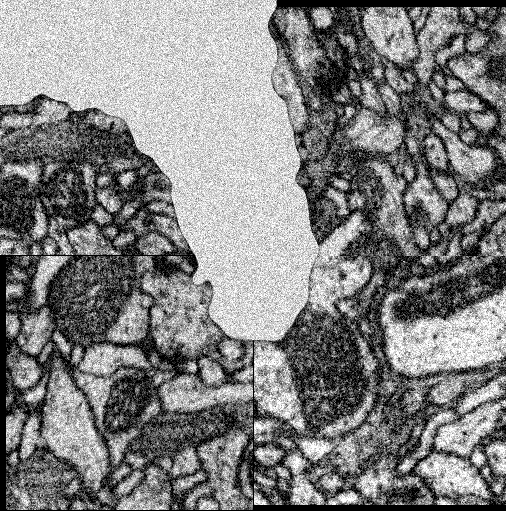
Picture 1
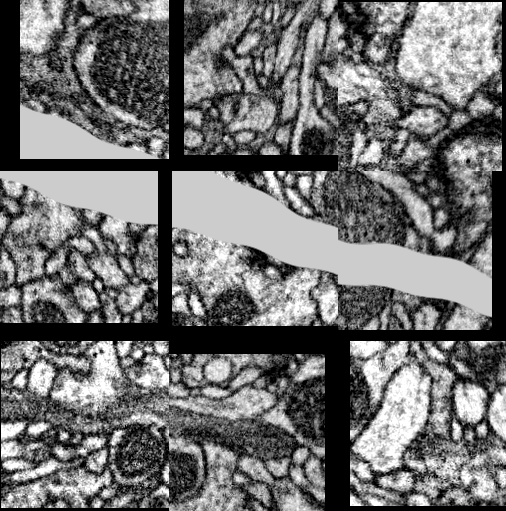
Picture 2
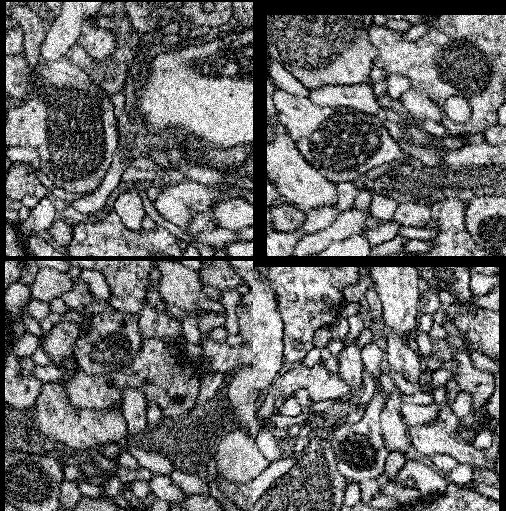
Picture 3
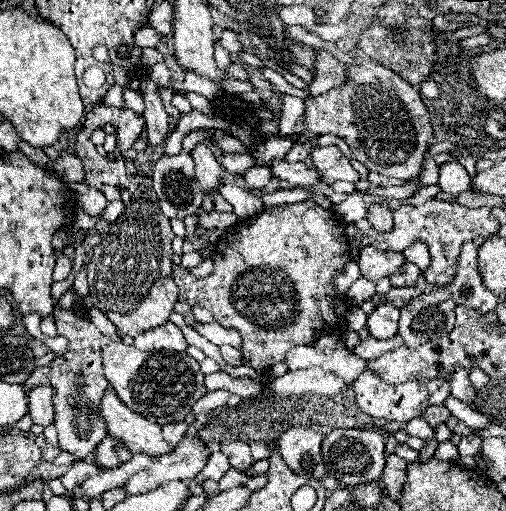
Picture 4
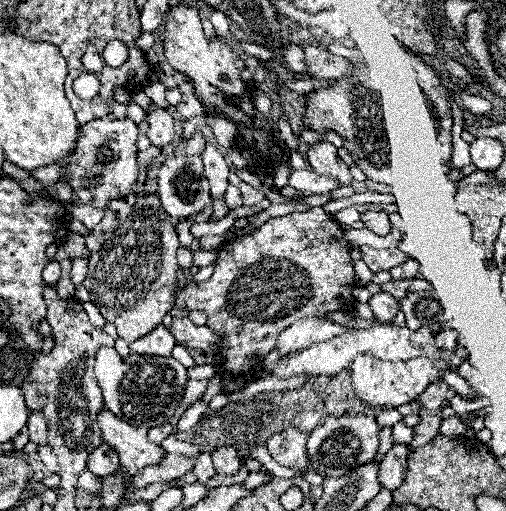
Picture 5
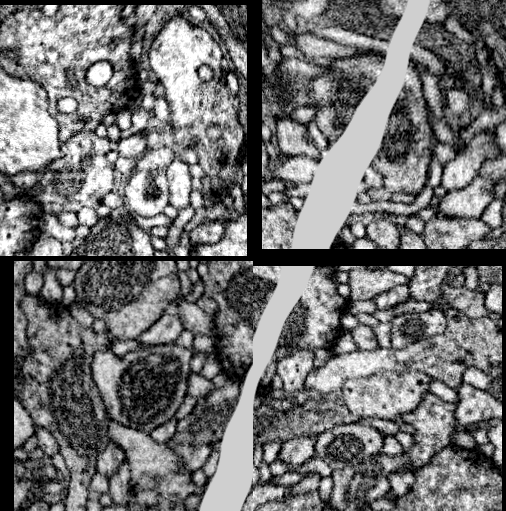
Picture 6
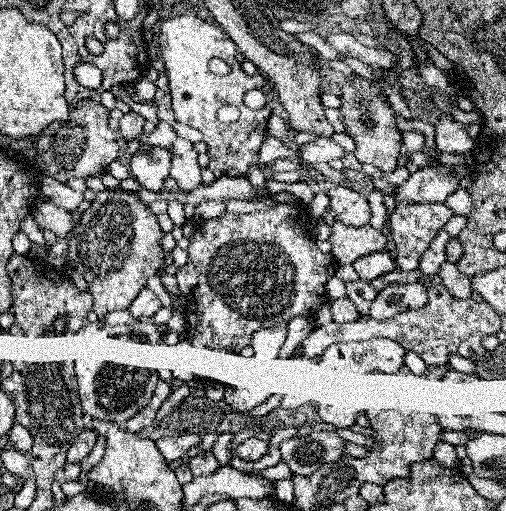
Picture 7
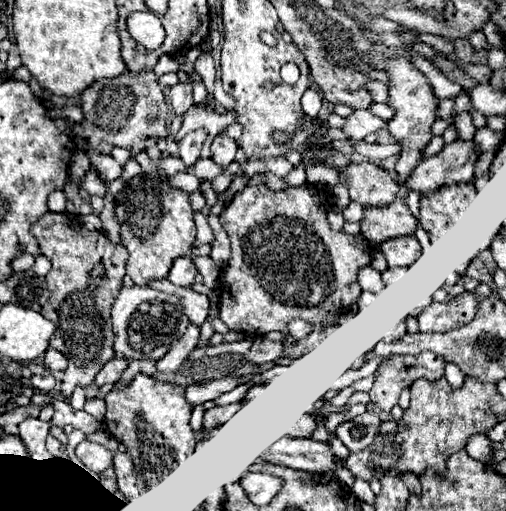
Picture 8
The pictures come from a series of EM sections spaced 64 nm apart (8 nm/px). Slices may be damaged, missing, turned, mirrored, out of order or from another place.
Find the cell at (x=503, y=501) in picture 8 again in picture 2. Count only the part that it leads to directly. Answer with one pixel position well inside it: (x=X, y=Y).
(x=77, y=487)

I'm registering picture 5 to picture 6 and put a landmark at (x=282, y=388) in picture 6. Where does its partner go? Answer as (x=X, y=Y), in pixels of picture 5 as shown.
(x=277, y=375)

